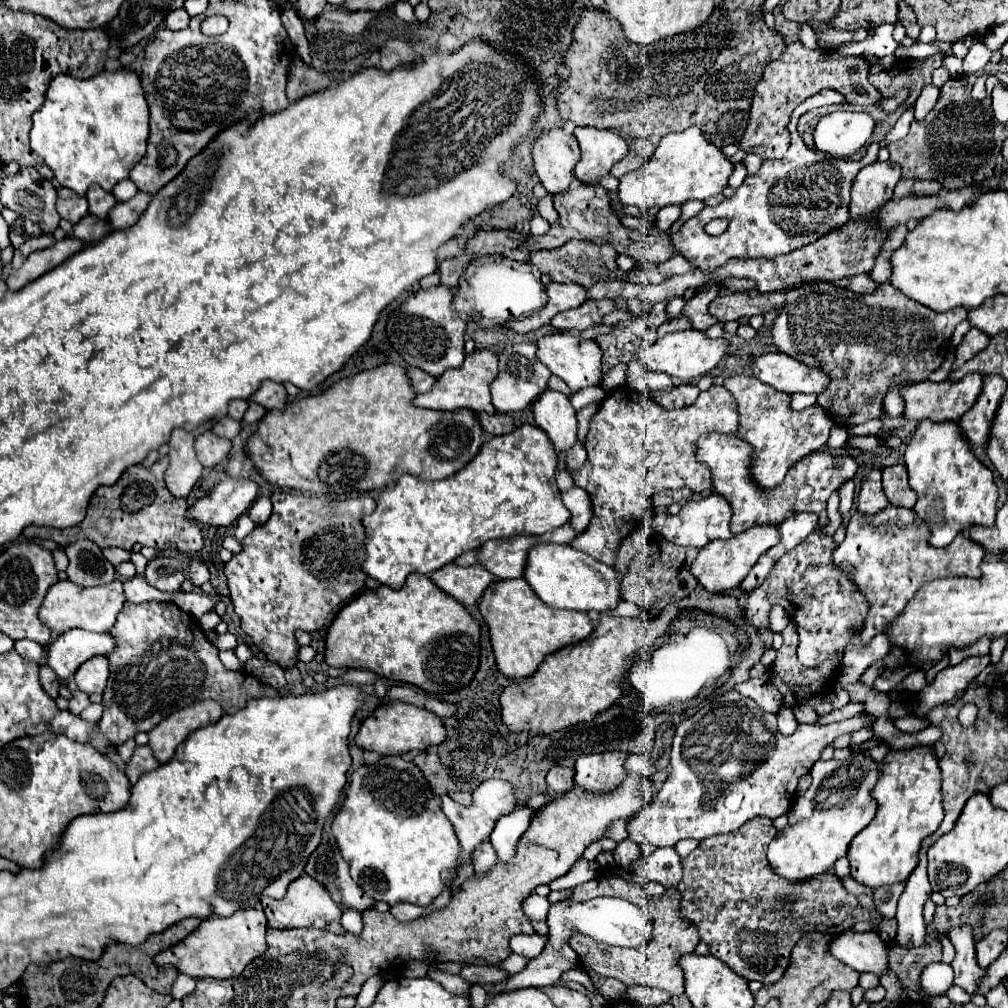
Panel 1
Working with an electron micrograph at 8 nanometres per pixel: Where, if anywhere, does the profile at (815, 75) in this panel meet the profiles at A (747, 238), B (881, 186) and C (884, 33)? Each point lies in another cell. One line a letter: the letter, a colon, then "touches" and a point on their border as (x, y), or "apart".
A: touches (791, 114)
B: apart
C: touches (849, 55)

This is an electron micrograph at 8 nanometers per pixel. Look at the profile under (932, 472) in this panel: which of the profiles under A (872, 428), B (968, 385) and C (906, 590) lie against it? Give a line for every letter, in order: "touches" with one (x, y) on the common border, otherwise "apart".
A: apart
B: touches (937, 421)
C: touches (929, 533)

